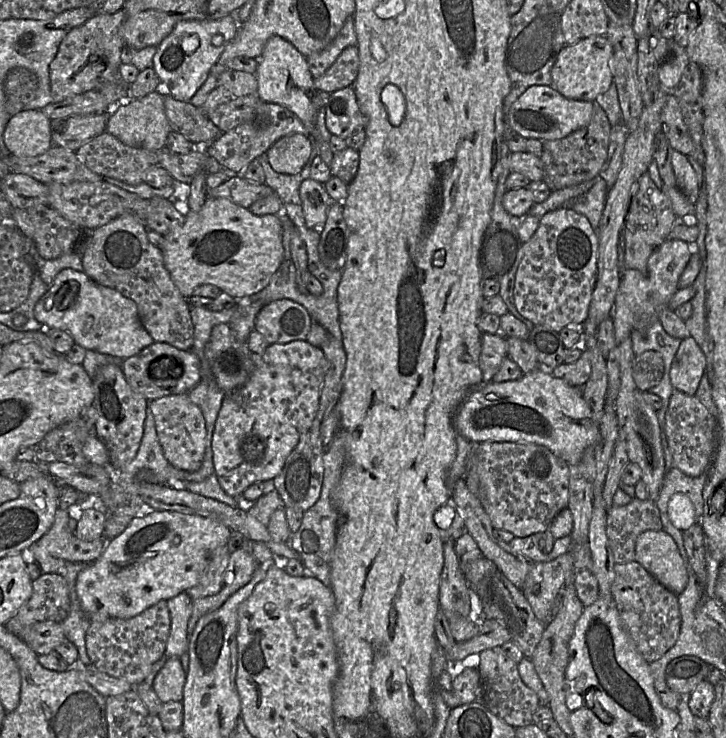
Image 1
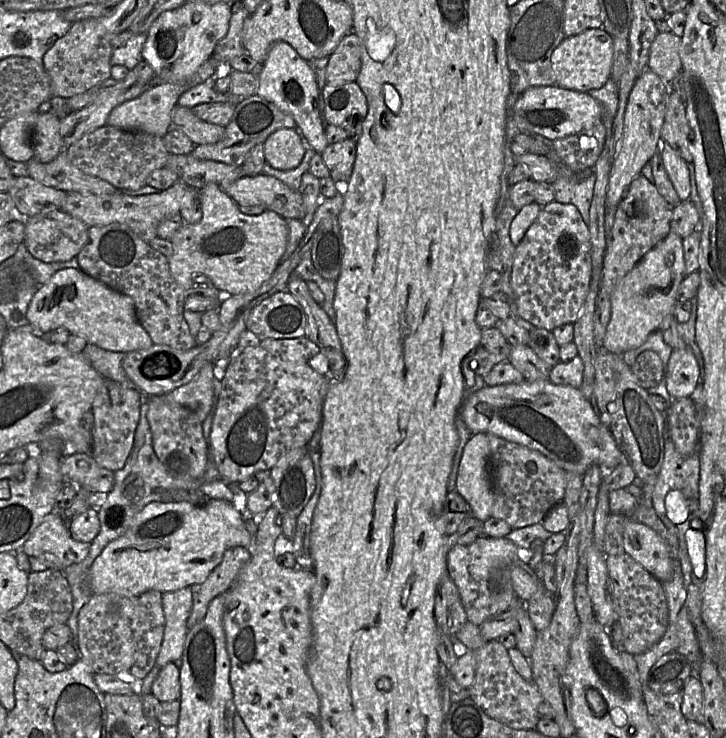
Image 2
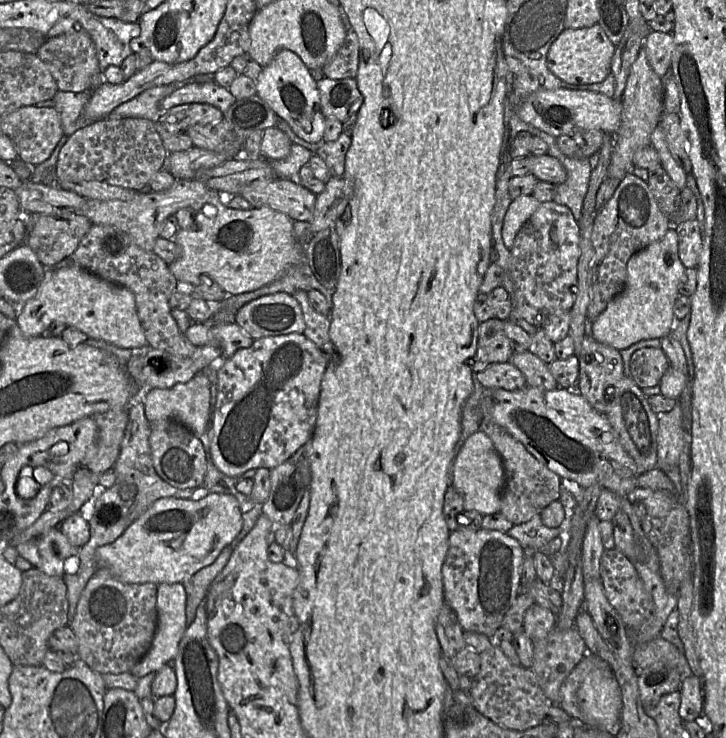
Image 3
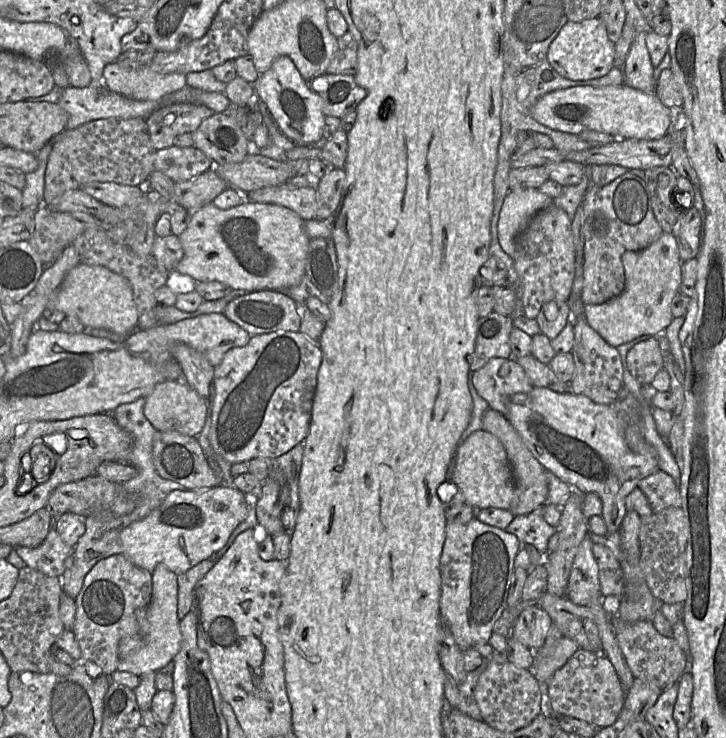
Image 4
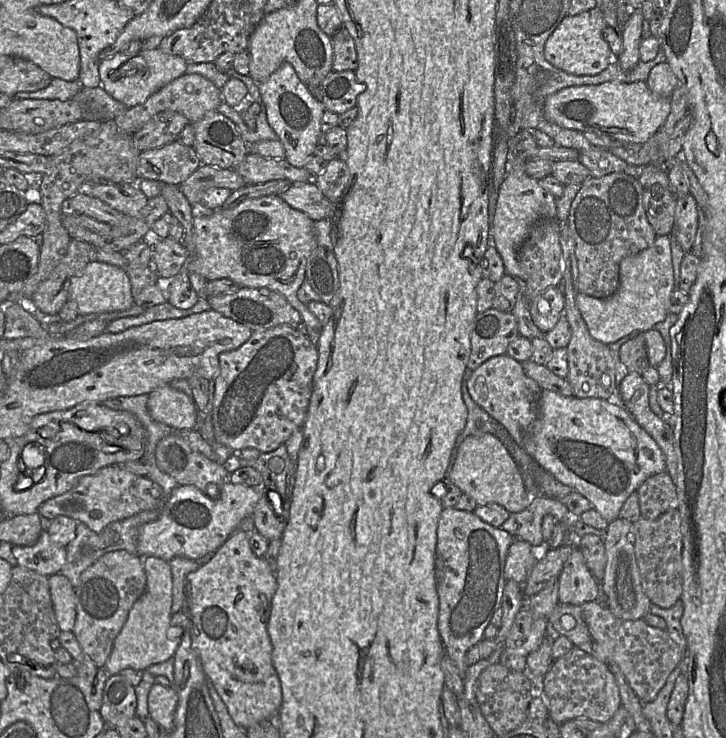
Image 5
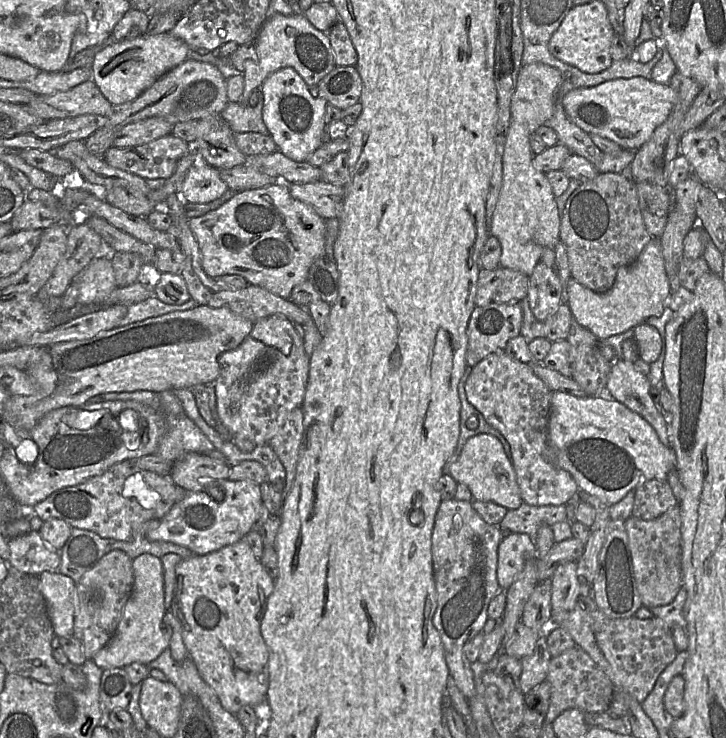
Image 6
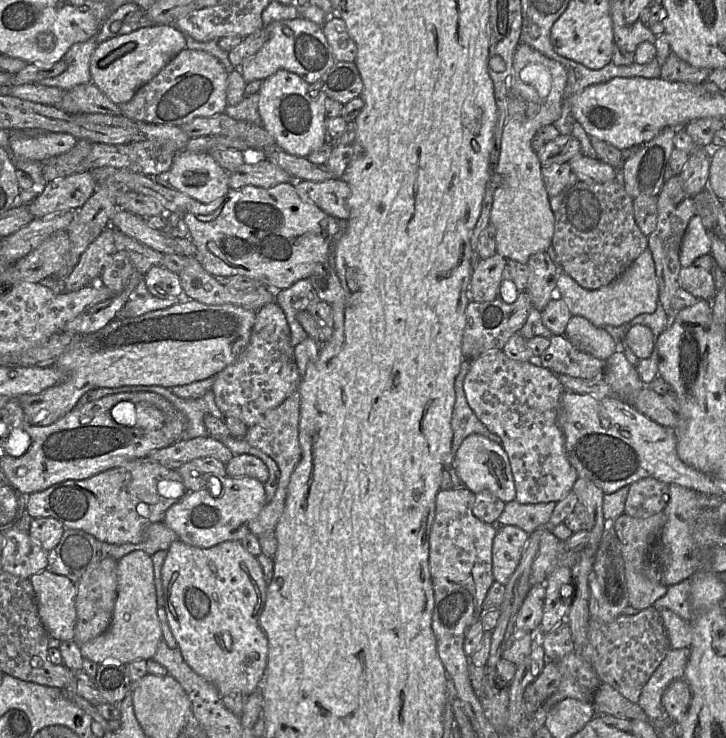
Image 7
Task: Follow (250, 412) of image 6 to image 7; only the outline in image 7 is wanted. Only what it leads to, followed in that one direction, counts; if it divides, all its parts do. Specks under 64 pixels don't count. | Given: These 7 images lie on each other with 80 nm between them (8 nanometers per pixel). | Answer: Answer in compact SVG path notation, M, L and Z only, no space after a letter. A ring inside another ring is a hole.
M271 302L256 311L255 324L246 349L234 363L216 374L212 391L223 416L236 417L251 427L268 410L276 408L294 392L298 392L301 379L286 316L276 302Z

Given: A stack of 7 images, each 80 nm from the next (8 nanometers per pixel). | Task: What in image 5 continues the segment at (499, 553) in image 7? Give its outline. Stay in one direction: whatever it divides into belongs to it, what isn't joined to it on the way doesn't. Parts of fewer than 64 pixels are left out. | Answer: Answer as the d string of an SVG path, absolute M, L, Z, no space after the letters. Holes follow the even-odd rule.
M515 538L511 543L505 562L504 574L507 581L513 580L524 584L536 560L532 545Z

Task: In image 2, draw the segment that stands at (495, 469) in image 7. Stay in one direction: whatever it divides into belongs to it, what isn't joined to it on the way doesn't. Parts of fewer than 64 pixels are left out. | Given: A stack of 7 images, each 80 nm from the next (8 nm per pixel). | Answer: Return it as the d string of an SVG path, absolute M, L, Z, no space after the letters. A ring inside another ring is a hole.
M472 434L464 447L456 479L456 491L467 502L470 514L481 522L491 517L494 504L489 458L487 435Z

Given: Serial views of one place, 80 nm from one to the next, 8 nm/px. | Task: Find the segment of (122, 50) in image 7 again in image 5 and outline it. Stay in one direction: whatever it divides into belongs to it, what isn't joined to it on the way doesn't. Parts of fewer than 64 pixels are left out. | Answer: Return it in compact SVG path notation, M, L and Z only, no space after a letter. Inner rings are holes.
M159 48L140 50L134 54L117 52L99 63L101 86L127 107L144 103L156 91L185 74L186 69L187 62L182 57L165 53Z

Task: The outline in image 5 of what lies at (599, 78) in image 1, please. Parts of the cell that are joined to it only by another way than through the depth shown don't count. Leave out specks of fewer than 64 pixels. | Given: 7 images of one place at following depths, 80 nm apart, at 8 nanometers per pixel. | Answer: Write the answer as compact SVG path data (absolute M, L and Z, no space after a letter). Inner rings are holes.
M599 7L573 16L566 15L545 43L546 60L559 70L577 76L601 73L613 60L610 47L603 37L605 26L603 12Z

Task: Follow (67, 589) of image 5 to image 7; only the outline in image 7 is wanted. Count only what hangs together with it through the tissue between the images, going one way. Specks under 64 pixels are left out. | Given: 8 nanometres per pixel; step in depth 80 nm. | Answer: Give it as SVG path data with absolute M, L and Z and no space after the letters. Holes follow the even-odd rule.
M45 570L31 576L38 613L50 637L73 640L76 631L77 587L68 577Z

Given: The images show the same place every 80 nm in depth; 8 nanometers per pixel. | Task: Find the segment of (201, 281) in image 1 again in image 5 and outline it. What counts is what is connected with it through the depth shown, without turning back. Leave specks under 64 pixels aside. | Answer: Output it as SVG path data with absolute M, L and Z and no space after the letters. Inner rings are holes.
M268 195L259 198L246 199L233 208L218 209L215 210L211 215L196 215L193 217L193 238L196 245L195 254L190 259L188 254L188 261L185 264L184 270L200 274L207 281L220 278L229 278L236 282L240 287L268 288L270 290L277 291L283 295L285 299L301 314L302 321L307 327L307 336L309 339L317 343L324 324L320 323L317 317L308 309L307 305L301 302L297 297L297 291L305 280L307 259L317 245L317 241L314 235L314 221L311 220L305 213L290 207L284 200L280 198L279 195Z

